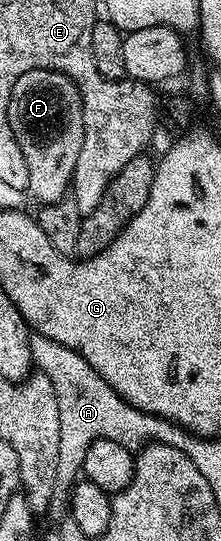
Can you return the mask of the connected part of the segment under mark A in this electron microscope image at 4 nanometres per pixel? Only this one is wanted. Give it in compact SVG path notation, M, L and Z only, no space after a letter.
M32 333L31 361L38 373L49 376L49 384L53 384L53 392L57 396L57 416L61 420L61 444L57 444L55 498L50 508L52 515L64 513L71 487L80 477L87 445L93 440L117 440L117 444L132 452L142 450L150 442L169 444L169 448L177 448L185 452L185 456L190 456L193 450L199 448L200 437L188 434L183 427L176 426L169 420L133 408L133 404L120 398L119 393L80 354L57 344L57 340L49 340L45 336Z

